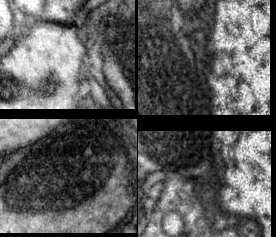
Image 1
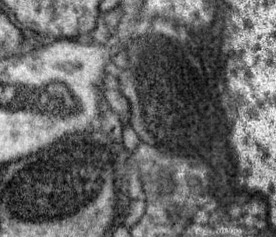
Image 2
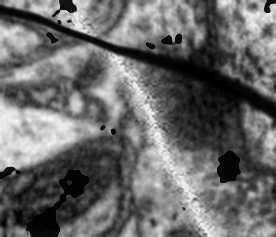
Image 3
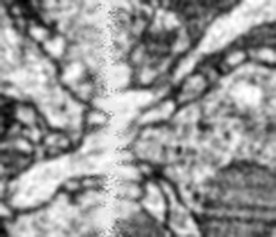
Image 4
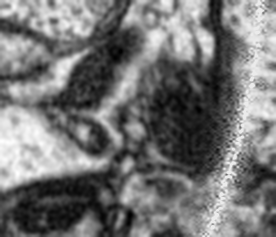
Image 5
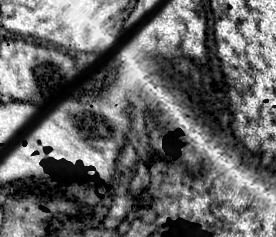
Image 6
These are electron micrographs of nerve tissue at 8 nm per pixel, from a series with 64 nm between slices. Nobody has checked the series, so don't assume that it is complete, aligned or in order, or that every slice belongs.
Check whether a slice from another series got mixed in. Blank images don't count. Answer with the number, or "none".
4

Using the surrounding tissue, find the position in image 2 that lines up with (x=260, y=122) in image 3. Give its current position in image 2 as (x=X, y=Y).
(x=255, y=143)

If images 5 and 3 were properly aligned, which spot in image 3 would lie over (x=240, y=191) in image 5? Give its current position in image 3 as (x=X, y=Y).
(x=244, y=179)

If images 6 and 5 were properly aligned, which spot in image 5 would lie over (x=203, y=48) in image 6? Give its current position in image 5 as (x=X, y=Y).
(x=219, y=78)

